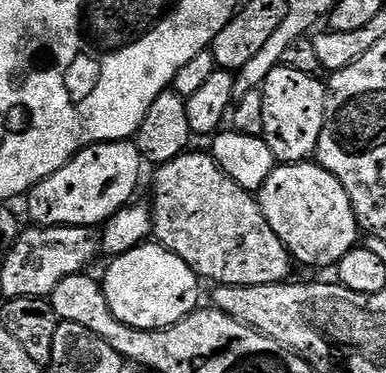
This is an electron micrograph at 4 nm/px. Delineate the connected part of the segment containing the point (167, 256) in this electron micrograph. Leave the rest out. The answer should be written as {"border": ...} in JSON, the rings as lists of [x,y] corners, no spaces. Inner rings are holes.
{"border":[[[156,243],[137,245],[131,251],[116,254],[109,270],[103,276],[105,298],[115,315],[124,325],[136,329],[166,329],[182,321],[198,308],[197,284],[199,278],[193,268],[179,255]]]}

